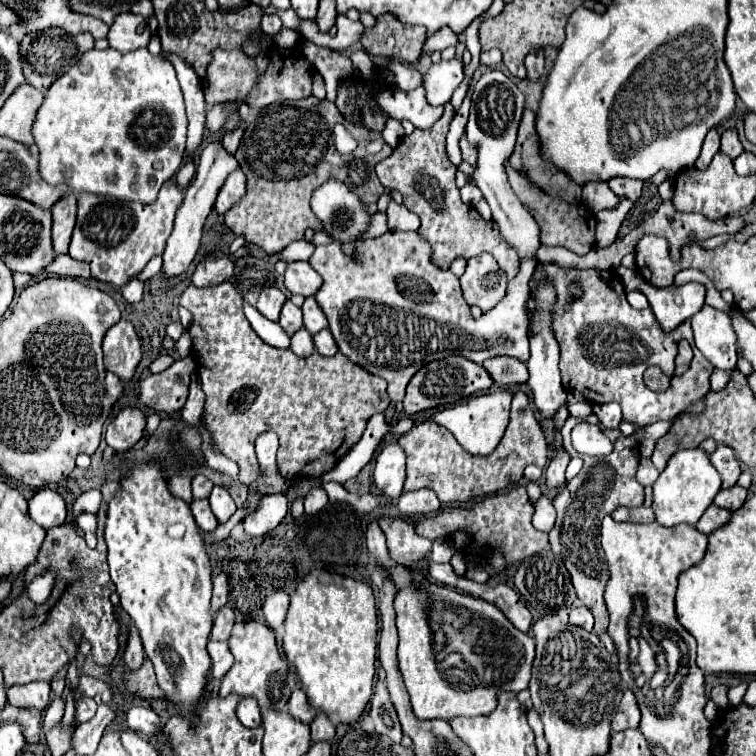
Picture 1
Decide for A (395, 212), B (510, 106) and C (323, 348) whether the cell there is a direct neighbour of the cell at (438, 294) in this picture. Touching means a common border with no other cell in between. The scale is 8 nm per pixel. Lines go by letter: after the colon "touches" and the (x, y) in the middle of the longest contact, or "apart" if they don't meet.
A: touches (401, 231)
B: touches (529, 258)
C: touches (333, 338)

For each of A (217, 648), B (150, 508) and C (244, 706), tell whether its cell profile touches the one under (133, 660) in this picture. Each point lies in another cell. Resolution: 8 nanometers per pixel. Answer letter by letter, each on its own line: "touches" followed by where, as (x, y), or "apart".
A: apart
B: touches (140, 639)
C: apart

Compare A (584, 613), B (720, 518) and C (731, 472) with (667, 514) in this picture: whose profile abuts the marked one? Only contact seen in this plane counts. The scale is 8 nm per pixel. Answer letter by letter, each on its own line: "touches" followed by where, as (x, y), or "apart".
A: apart
B: touches (704, 512)
C: touches (716, 470)

